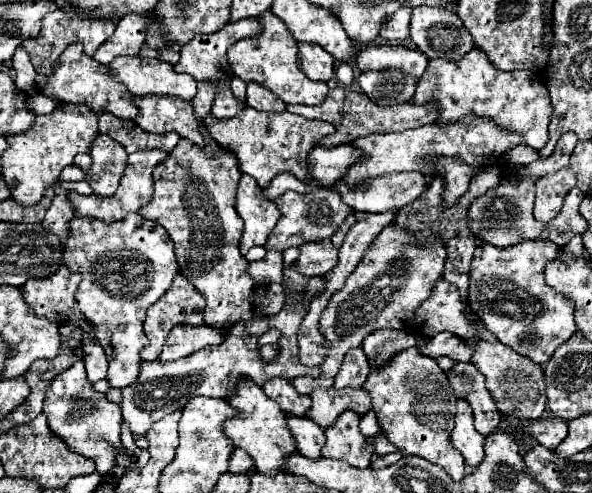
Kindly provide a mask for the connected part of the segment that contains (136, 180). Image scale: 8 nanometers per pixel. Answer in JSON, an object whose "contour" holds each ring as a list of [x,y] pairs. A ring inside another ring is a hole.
{"contour":[[[136,151],[136,153],[130,153],[128,155],[128,165],[122,173],[122,179],[120,179],[120,185],[118,185],[118,191],[108,197],[108,199],[102,199],[98,195],[90,195],[90,197],[84,197],[84,195],[78,195],[74,191],[70,191],[70,201],[74,203],[76,207],[76,215],[90,215],[90,217],[98,217],[106,223],[114,223],[122,217],[126,217],[130,211],[138,211],[138,207],[142,207],[142,203],[148,203],[150,201],[150,191],[154,189],[152,185],[152,169],[160,163],[164,163],[168,157],[168,153],[164,151]]]}

